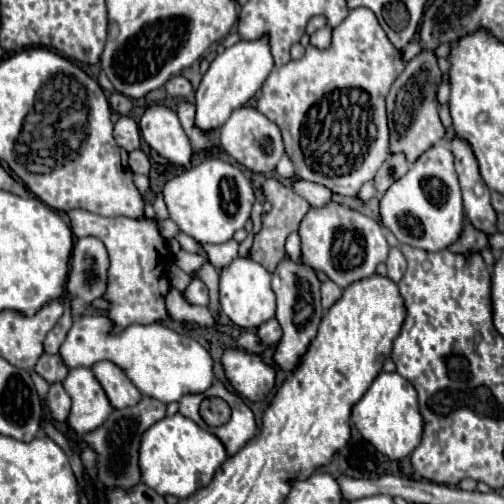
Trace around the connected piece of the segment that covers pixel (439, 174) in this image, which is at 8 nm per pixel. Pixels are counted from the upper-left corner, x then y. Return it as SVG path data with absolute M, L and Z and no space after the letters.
M434 145L424 151L416 163L400 177L380 199L380 221L402 245L424 251L440 251L450 247L464 229L464 207L458 177L454 171L454 155L448 145Z

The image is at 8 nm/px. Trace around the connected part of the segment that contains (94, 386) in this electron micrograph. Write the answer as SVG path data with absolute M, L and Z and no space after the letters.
M76 367L68 371L64 379L64 389L72 399L72 411L68 415L68 425L76 431L76 435L86 435L100 427L104 419L112 413L112 405L94 377L92 369Z

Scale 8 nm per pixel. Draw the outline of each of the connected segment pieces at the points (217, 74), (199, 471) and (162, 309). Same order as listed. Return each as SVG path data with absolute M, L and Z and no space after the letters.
M266 37L258 41L240 41L228 47L222 55L218 55L210 63L208 71L202 75L202 81L196 89L196 129L210 133L212 129L222 127L234 109L244 107L256 95L272 67L274 61Z
M176 413L156 421L148 431L144 431L138 457L140 477L142 483L160 495L176 495L186 499L212 481L216 469L226 461L226 457L226 449L216 435L192 423L192 419Z
M72 209L68 213L70 219L70 227L72 233L78 237L98 237L102 239L102 243L108 249L110 255L110 271L108 271L108 291L106 291L106 299L110 301L110 309L108 309L108 317L116 323L116 329L124 329L132 323L152 323L152 321L160 321L160 319L168 319L166 313L166 305L164 305L164 297L170 289L170 281L166 277L166 271L154 271L158 265L162 269L162 265L172 261L172 255L166 247L166 239L160 235L156 221L152 219L130 219L130 217L102 217L84 209Z

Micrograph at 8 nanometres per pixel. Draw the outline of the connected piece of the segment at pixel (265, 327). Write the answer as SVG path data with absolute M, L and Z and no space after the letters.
M270 319L270 321L262 323L260 329L258 329L258 339L264 345L268 345L268 347L272 347L274 343L278 343L280 337L282 337L282 331L280 331L280 325L278 325L276 319Z

